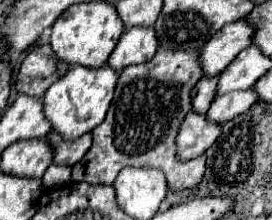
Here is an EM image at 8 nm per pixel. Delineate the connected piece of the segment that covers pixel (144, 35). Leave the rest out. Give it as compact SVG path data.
M131 27L123 31L117 47L109 55L107 65L121 73L129 65L147 63L157 51L157 37L153 27Z

